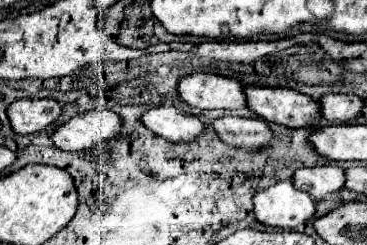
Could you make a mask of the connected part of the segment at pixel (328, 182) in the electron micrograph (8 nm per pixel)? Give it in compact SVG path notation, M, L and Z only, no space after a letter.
M319 165L311 169L303 167L293 173L293 185L319 201L327 193L339 191L345 185L345 173L341 167L335 165Z

